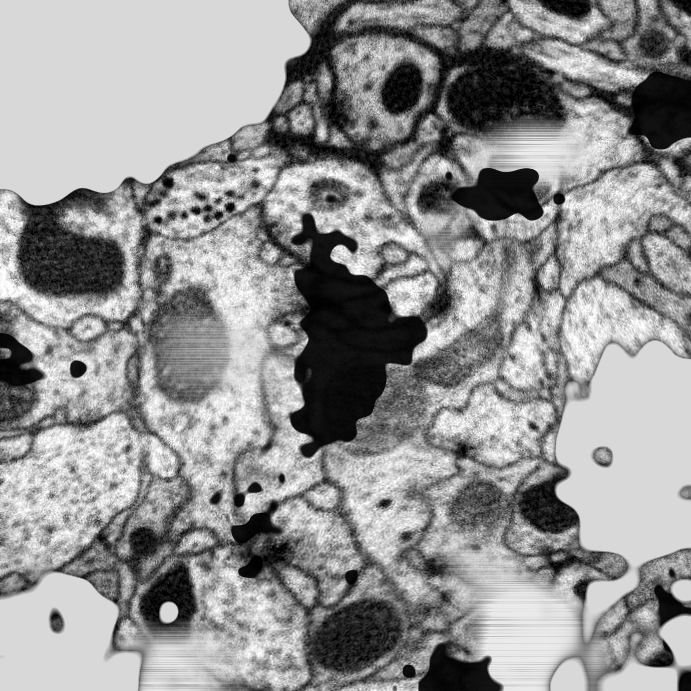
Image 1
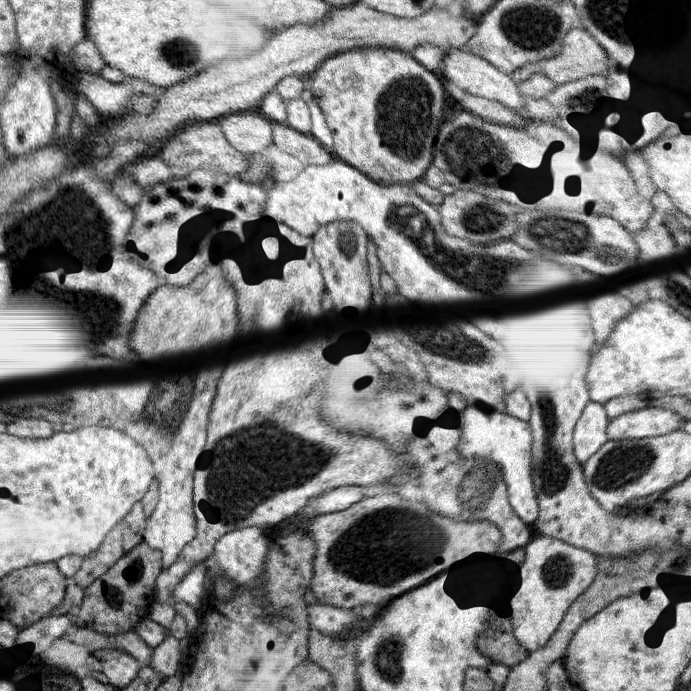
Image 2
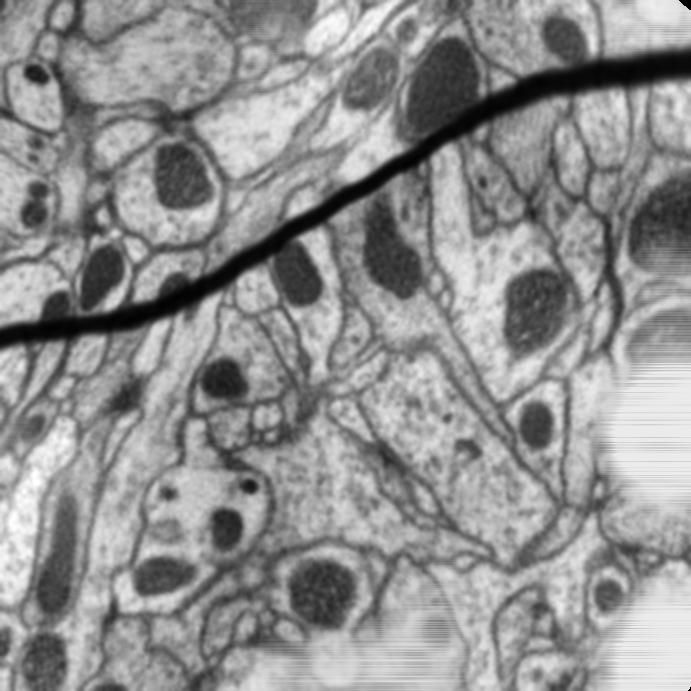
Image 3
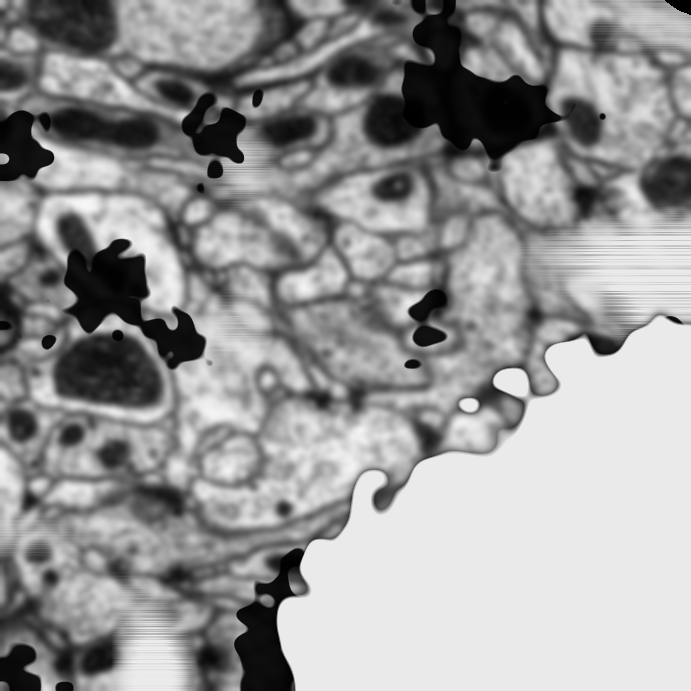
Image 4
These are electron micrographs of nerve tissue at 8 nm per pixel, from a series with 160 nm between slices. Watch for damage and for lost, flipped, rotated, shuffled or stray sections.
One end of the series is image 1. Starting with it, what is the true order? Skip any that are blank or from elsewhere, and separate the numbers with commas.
1, 2, 3, 4

